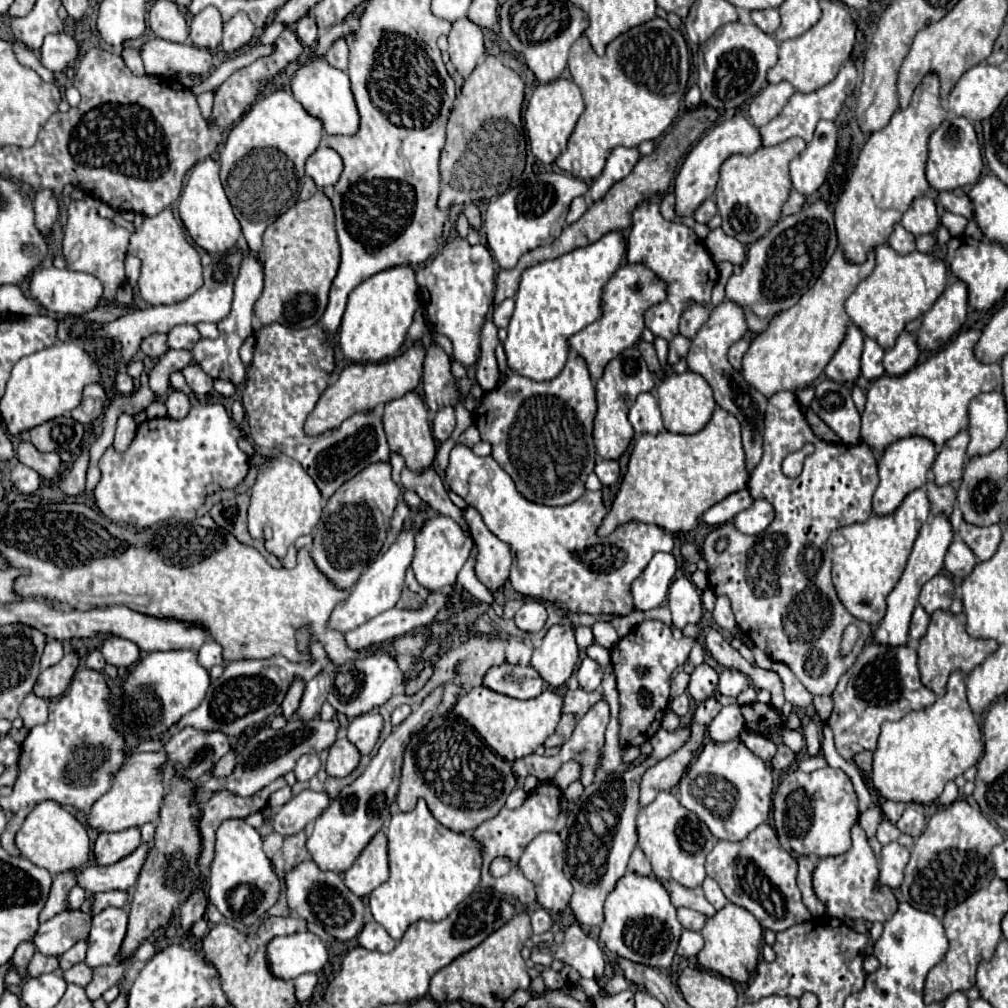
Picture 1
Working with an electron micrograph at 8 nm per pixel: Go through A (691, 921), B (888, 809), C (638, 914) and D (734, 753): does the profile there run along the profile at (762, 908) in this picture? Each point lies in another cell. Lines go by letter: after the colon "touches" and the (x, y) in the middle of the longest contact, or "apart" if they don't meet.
A: apart
B: apart
C: apart
D: touches (747, 836)

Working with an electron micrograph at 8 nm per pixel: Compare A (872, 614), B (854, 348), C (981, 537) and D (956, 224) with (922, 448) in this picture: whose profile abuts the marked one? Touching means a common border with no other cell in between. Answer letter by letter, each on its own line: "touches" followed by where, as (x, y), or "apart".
A: touches (900, 503)
B: apart
C: apart
D: apart

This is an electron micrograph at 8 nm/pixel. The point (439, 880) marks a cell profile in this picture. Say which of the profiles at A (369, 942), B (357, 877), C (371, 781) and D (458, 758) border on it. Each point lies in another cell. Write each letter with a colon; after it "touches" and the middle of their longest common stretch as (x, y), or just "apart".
A: touches (384, 928)
B: touches (387, 864)
C: touches (387, 820)
D: touches (433, 816)

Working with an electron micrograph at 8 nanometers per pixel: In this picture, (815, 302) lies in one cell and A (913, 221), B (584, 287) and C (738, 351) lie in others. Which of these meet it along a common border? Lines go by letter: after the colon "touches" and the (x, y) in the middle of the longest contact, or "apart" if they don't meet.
A: apart
B: apart
C: touches (744, 354)

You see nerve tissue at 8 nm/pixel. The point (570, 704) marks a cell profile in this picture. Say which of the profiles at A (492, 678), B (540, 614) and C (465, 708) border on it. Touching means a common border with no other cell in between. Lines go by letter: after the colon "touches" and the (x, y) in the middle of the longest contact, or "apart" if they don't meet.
A: apart
B: apart
C: touches (562, 704)

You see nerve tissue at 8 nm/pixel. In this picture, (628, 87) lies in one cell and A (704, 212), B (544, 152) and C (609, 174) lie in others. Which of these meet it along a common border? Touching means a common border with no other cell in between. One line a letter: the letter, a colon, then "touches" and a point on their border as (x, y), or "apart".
A: apart
B: touches (578, 117)
C: touches (608, 156)

